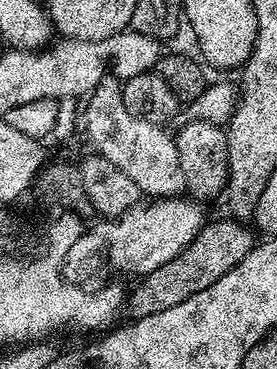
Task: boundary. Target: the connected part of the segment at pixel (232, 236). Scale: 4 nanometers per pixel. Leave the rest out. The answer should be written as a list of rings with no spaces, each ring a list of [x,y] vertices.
[[[224,218],[204,223],[203,228],[179,256],[153,270],[138,281],[135,289],[130,289],[129,299],[126,301],[126,311],[131,311],[132,317],[138,318],[157,314],[157,310],[169,310],[169,306],[177,306],[185,302],[193,294],[201,294],[205,286],[213,286],[221,274],[229,274],[245,254],[249,254],[257,243],[257,236],[246,223]]]

